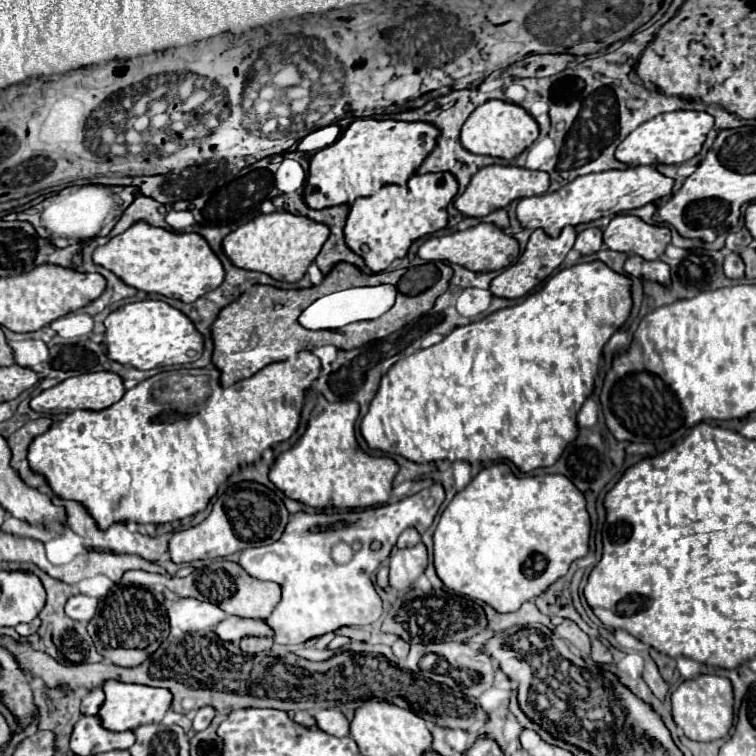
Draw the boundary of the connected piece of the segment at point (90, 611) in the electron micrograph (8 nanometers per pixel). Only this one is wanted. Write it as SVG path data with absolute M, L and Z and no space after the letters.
M75 594L65 604L65 614L79 622L89 622L97 612L97 598L87 594Z

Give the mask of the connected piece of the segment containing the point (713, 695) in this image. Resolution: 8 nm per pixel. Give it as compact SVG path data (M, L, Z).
M701 674L693 680L685 680L671 694L673 720L689 740L711 742L723 738L733 726L733 688L729 678L717 674Z

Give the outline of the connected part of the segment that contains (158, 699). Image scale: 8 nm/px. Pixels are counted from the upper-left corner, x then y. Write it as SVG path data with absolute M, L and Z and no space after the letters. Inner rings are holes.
M107 680L103 684L105 702L99 710L99 716L103 720L103 726L107 730L123 732L123 730L135 730L141 724L157 724L163 720L167 710L171 708L171 692L167 688L153 688L153 686L141 686L141 684L125 684L117 680Z

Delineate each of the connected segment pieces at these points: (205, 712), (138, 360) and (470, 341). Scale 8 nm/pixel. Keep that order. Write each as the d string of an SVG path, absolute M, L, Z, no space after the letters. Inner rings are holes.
M203 706L203 708L199 708L199 710L195 712L195 716L193 716L193 730L195 730L195 732L205 730L205 728L211 724L213 716L215 716L215 710L213 710L211 706Z
M139 300L113 310L105 318L105 348L107 356L125 366L139 370L165 368L189 364L203 354L203 336L197 332L195 324L177 308L163 300Z
M601 260L595 262L583 262L583 264L575 264L569 268L559 270L557 274L553 274L545 286L533 294L529 294L521 304L497 310L489 316L485 316L479 322L471 322L467 326L459 326L455 328L449 336L445 336L439 344L431 346L431 348L423 348L417 350L415 354L395 362L387 374L381 380L381 386L371 402L369 412L365 414L365 418L361 420L361 434L367 440L369 448L375 450L383 450L387 454L399 454L407 460L413 462L437 462L437 460L465 460L465 462L499 462L499 460L511 460L515 462L523 472L531 472L535 468L541 466L553 466L557 462L557 458L563 454L563 450L567 448L567 444L571 444L577 438L577 412L581 408L581 404L587 400L587 396L593 390L593 382L597 376L597 364L599 364L599 354L605 346L605 342L613 336L615 330L619 330L623 326L623 322L627 320L629 312L631 312L631 280L625 274L617 274L613 272L607 264L603 264Z

